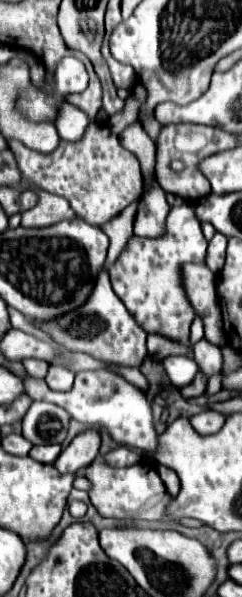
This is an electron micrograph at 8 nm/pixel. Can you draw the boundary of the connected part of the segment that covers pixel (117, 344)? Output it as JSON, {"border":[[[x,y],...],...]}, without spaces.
{"border":[[[101,270],[95,288],[89,296],[89,302],[85,302],[83,308],[61,316],[53,322],[39,324],[43,332],[47,332],[57,344],[65,346],[69,352],[85,352],[91,354],[93,358],[105,360],[105,362],[115,362],[119,366],[131,366],[139,368],[143,360],[147,358],[147,332],[137,324],[137,320],[129,314],[125,304],[119,300],[119,296],[113,292],[109,274]]]}

